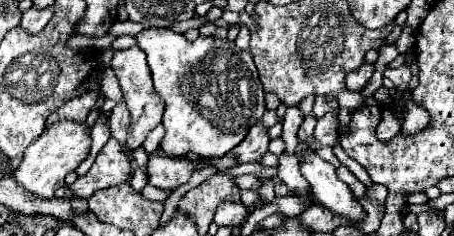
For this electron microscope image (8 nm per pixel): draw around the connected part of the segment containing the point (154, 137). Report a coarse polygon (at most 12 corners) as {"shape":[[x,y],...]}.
{"shape":[[158,125],[148,133],[142,147],[154,153],[164,137],[164,127]]}

